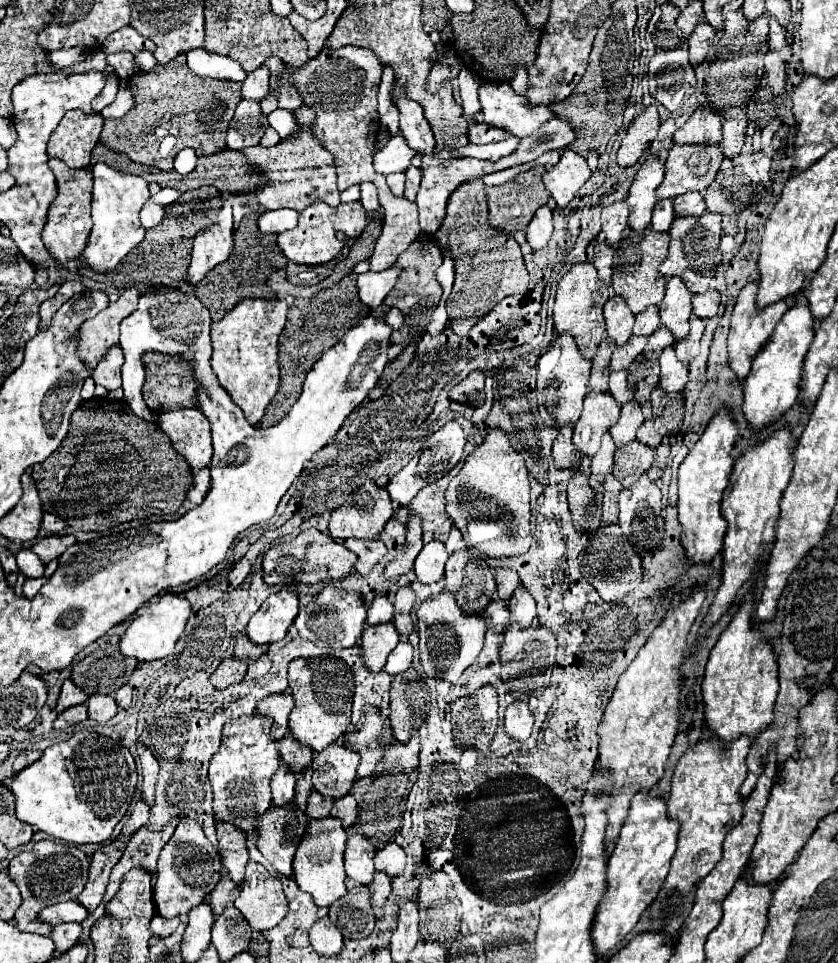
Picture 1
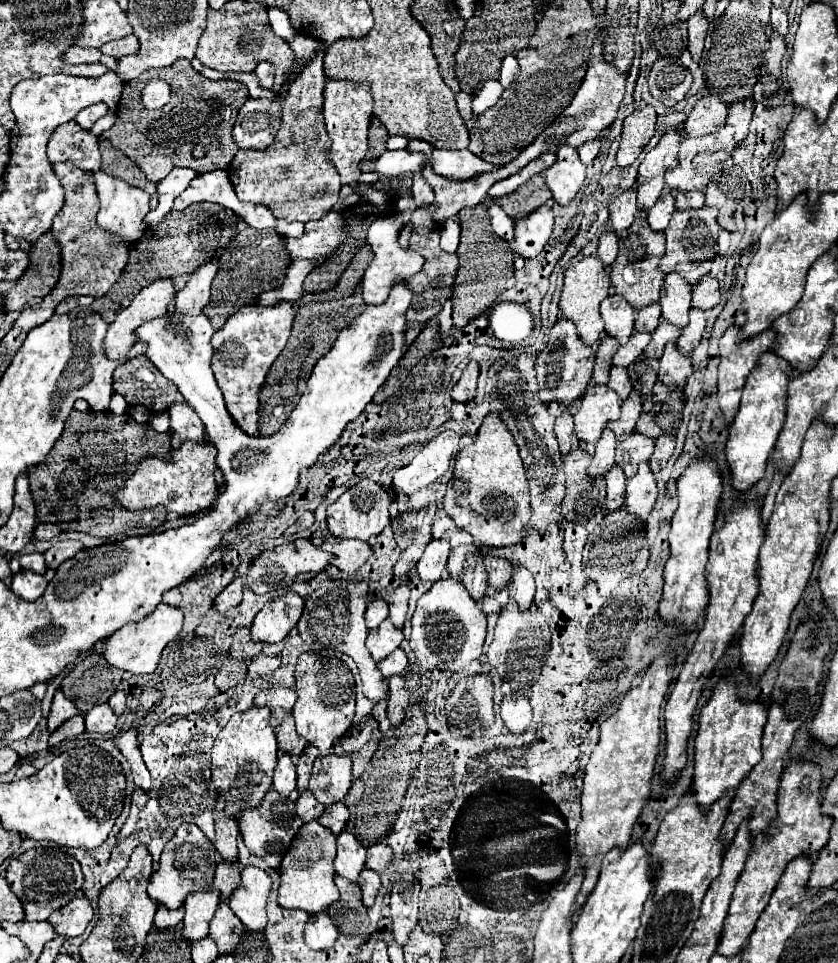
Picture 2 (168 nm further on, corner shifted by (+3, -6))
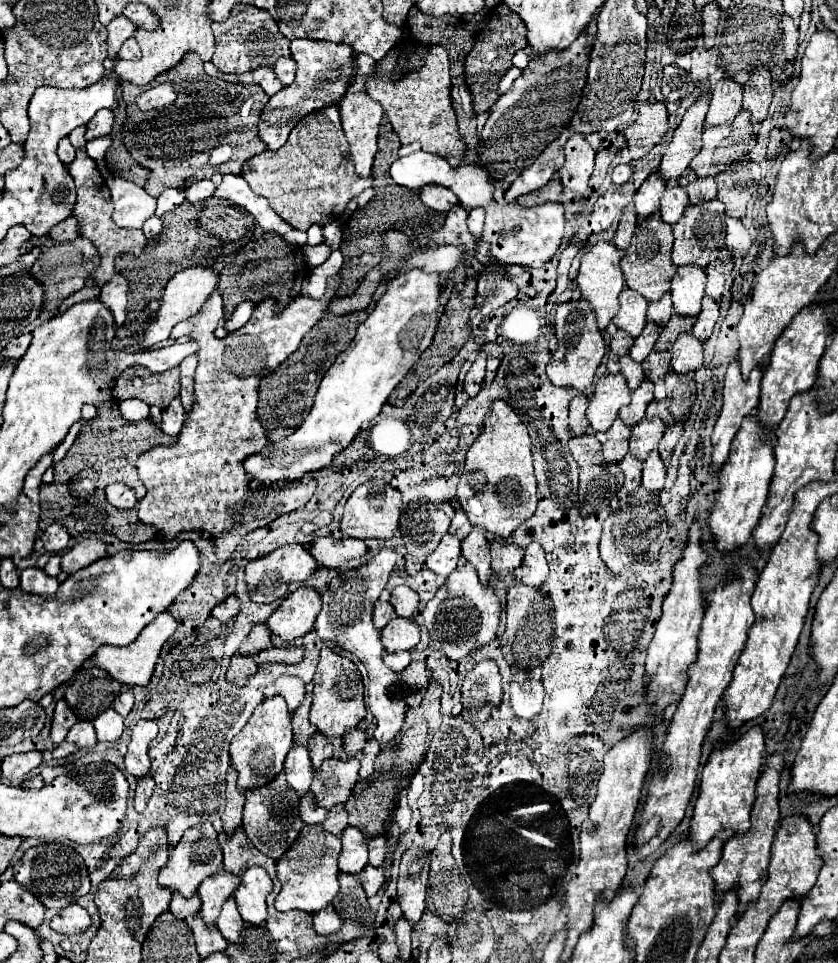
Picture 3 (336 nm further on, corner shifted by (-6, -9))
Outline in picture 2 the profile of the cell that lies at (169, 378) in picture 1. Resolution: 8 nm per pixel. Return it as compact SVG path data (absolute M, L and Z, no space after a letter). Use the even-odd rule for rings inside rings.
M136 357L114 371L114 393L126 397L130 405L144 405L150 413L166 411L172 403L182 403L178 387L166 379L148 357Z

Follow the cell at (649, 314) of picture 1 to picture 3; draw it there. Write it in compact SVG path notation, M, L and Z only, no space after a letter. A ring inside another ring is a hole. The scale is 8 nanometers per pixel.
M669 294L663 296L659 302L649 304L649 308L647 308L647 320L653 322L653 324L659 324L661 328L669 322L671 314L673 314L673 306L671 306L671 296Z

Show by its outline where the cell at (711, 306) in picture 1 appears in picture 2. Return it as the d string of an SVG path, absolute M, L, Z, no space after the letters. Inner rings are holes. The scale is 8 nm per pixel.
M706 273L702 281L694 285L692 291L692 305L698 309L712 309L720 303L720 291L718 291L718 279Z

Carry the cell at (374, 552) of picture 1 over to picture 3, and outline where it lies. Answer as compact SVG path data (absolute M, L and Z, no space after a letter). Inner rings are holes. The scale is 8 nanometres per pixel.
M315 538L311 546L311 554L319 562L319 566L341 568L347 562L365 562L369 548L363 540L355 538Z

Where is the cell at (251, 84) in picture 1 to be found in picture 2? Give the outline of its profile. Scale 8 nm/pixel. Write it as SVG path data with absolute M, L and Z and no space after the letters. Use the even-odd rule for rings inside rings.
M262 61L262 63L258 63L258 67L256 67L254 73L258 75L258 81L260 81L262 87L272 89L272 85L274 85L274 65L272 65L270 61Z

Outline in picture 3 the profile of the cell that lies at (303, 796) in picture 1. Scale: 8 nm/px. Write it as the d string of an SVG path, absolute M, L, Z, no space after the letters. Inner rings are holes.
M319 732L307 742L307 750L309 750L309 756L311 756L311 762L313 762L313 768L315 770L321 766L321 762L325 758L331 758L333 756L331 740L327 740L325 736L321 736Z

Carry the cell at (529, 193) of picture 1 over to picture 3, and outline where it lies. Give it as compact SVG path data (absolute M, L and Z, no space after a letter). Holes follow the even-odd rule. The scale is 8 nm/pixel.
M555 172L555 176L549 180L547 186L543 186L543 188L539 188L535 192L529 192L525 196L519 196L517 202L521 206L535 206L535 204L543 204L543 202L555 202L555 200L559 200L561 192L563 192L563 186L561 186L559 174Z

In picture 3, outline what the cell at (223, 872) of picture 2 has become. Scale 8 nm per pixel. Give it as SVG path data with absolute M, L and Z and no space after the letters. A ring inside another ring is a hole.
M241 828L223 842L223 858L225 858L227 872L241 876L241 872L245 870L251 856L253 856L253 852L251 852L251 848L247 844L247 836L243 834Z

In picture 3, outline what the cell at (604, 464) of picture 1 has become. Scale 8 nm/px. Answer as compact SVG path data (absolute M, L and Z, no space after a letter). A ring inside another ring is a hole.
M617 418L613 422L613 426L605 432L603 440L601 440L603 442L603 458L607 462L611 462L611 460L619 460L621 462L621 458L629 452L627 450L629 436L631 436L631 430Z

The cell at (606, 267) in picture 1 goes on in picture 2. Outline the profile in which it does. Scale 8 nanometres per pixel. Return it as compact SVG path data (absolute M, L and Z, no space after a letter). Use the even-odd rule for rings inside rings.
M606 231L600 237L598 257L602 257L602 261L606 261L606 265L610 265L616 255L618 255L618 235L614 231Z

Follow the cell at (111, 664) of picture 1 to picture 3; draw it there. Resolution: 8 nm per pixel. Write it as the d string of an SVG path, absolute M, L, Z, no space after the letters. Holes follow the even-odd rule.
M93 666L75 674L71 686L65 690L65 700L79 720L95 720L99 712L111 708L121 686L105 670Z

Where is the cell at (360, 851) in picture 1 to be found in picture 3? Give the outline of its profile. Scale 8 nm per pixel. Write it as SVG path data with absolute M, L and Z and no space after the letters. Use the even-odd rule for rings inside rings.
M347 828L341 834L343 850L339 856L339 870L347 874L359 874L367 866L367 840L357 828Z

